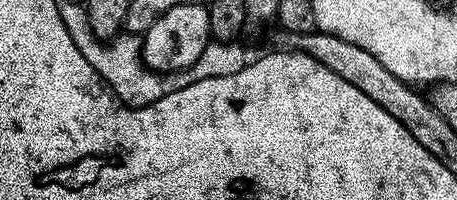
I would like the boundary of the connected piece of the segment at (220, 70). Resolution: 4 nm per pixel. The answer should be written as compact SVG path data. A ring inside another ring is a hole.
M74 22L68 23L67 29L69 30L69 38L73 38L77 50L81 50L85 62L89 62L89 66L93 66L95 73L107 83L107 87L123 101L126 107L133 109L149 106L153 102L165 98L170 92L181 90L198 80L217 78L218 76L231 76L235 72L236 65L240 63L239 52L235 49L235 46L220 47L223 48L220 52L215 49L218 47L209 46L204 50L201 58L192 68L182 72L160 74L152 72L143 63L141 40L138 35L120 34L110 43L107 43L97 39L93 34L93 30L86 22L79 22L79 24L74 24Z

